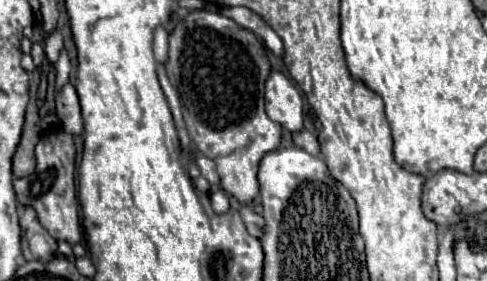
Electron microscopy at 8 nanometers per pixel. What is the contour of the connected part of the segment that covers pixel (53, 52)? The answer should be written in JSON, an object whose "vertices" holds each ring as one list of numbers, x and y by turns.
{"vertices":[[54,31,54,33,46,39,46,43,44,43,44,51,46,51,48,61,54,65,54,63,58,61,60,51,62,51,62,37,60,37,58,31]]}

